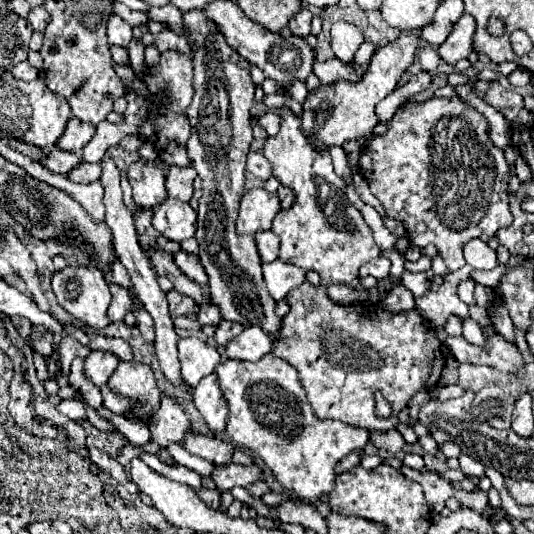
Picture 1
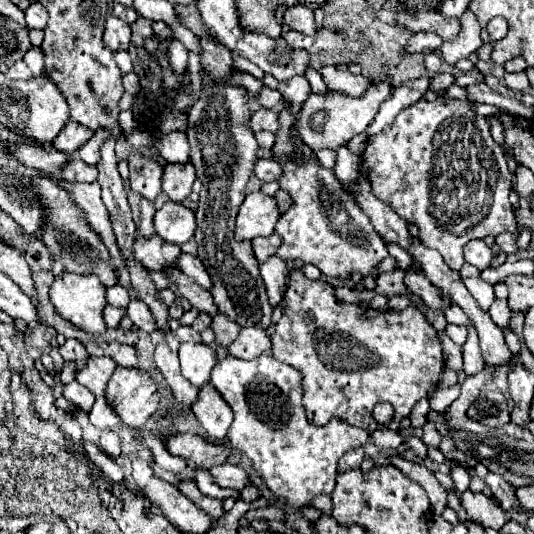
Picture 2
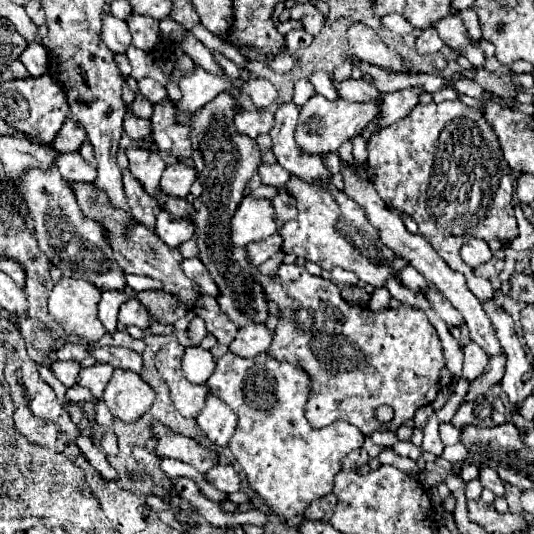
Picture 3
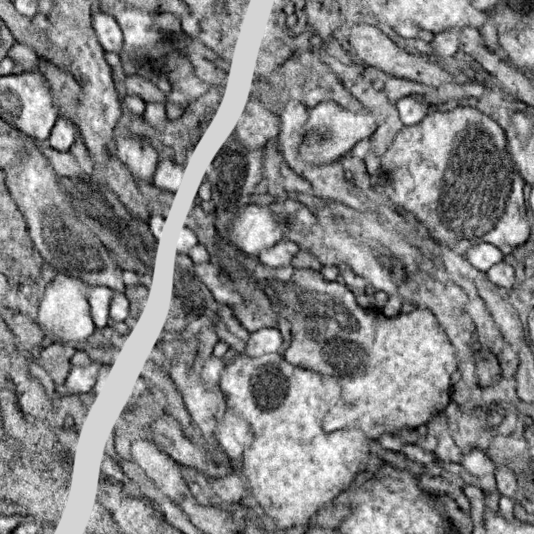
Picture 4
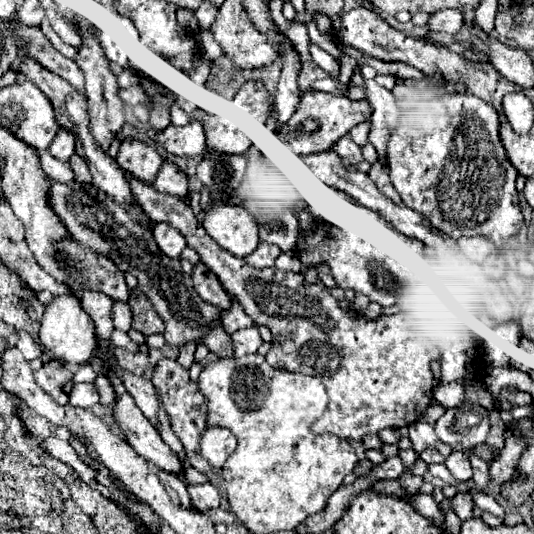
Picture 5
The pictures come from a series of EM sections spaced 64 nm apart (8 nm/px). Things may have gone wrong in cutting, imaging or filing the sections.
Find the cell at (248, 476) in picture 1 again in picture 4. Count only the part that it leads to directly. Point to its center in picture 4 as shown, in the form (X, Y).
(232, 488)

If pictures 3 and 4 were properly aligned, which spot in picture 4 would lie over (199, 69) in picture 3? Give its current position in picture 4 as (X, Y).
(189, 65)

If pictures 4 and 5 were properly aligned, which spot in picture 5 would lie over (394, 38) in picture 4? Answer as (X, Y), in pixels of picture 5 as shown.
(391, 22)

